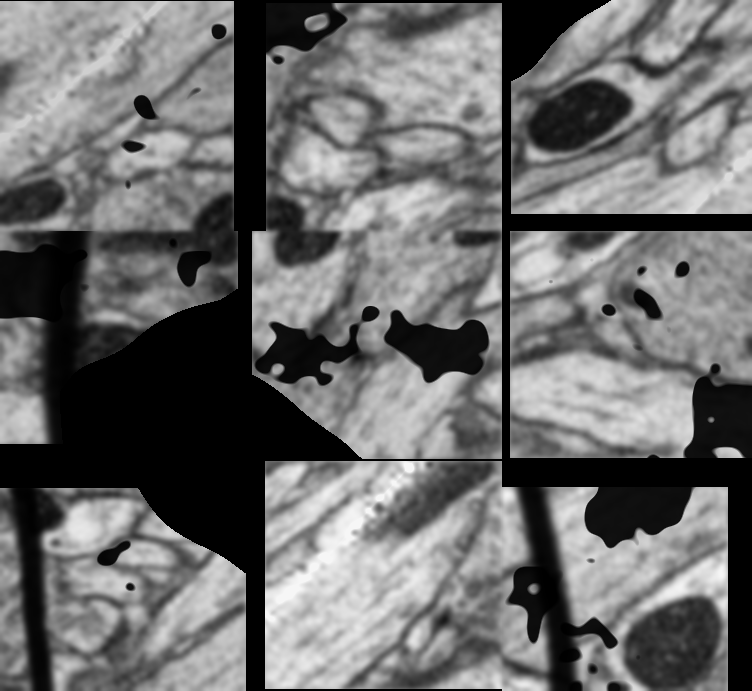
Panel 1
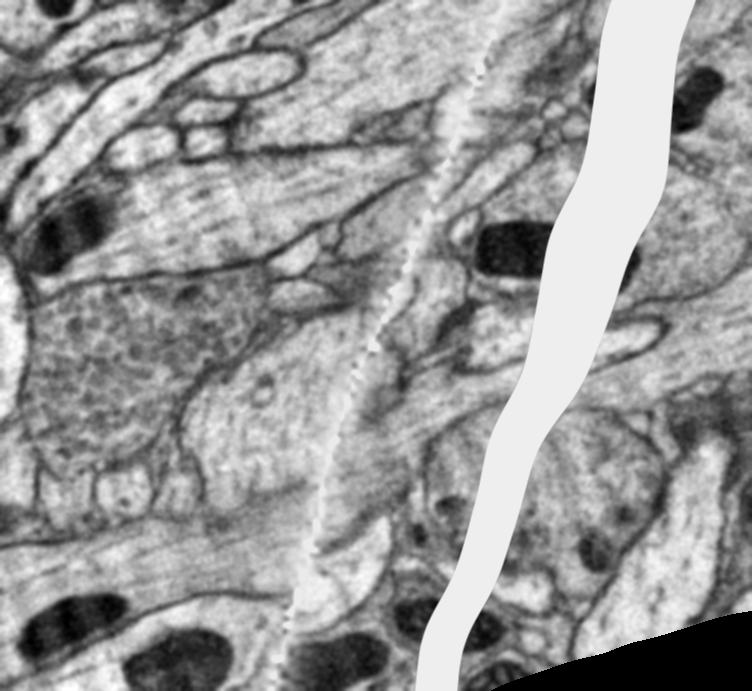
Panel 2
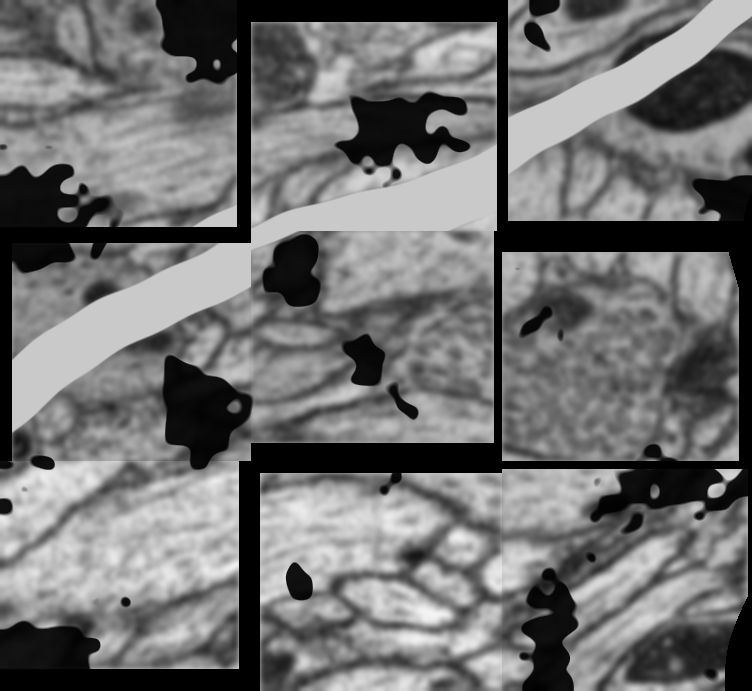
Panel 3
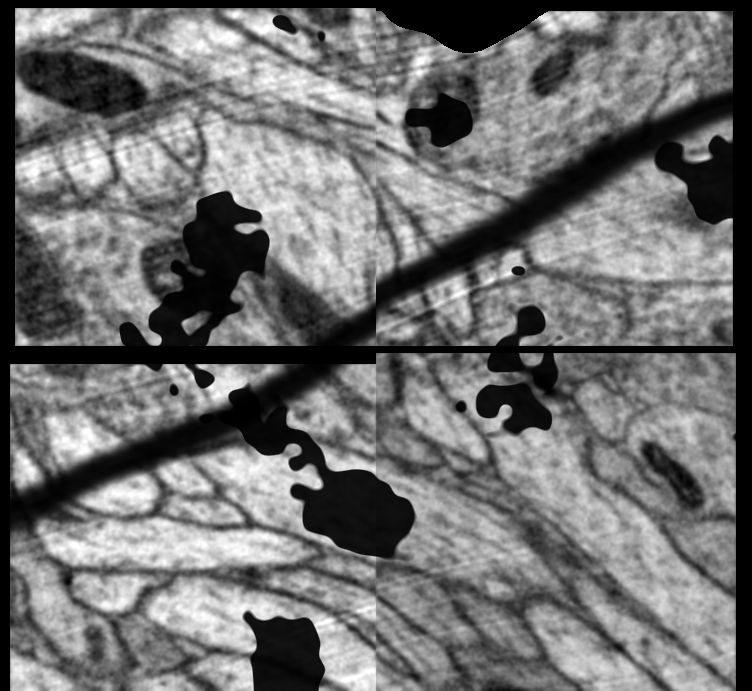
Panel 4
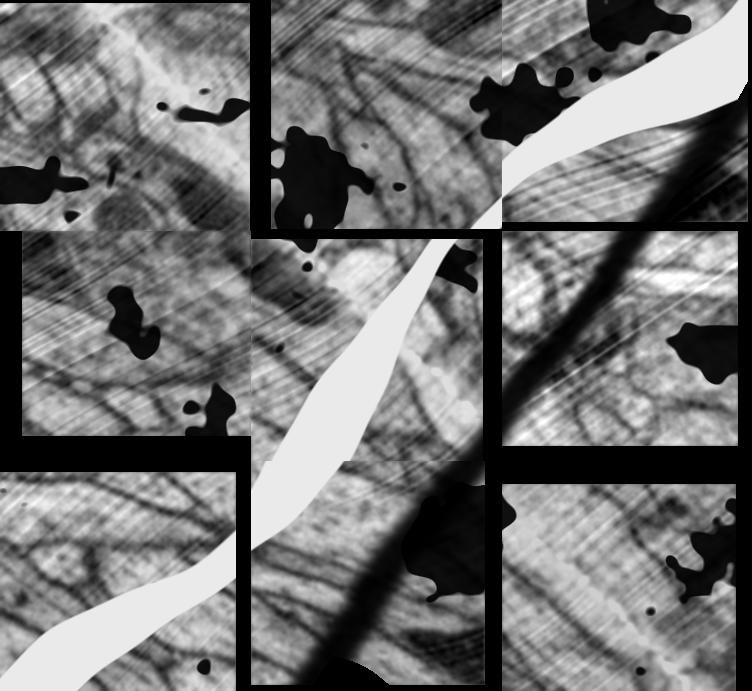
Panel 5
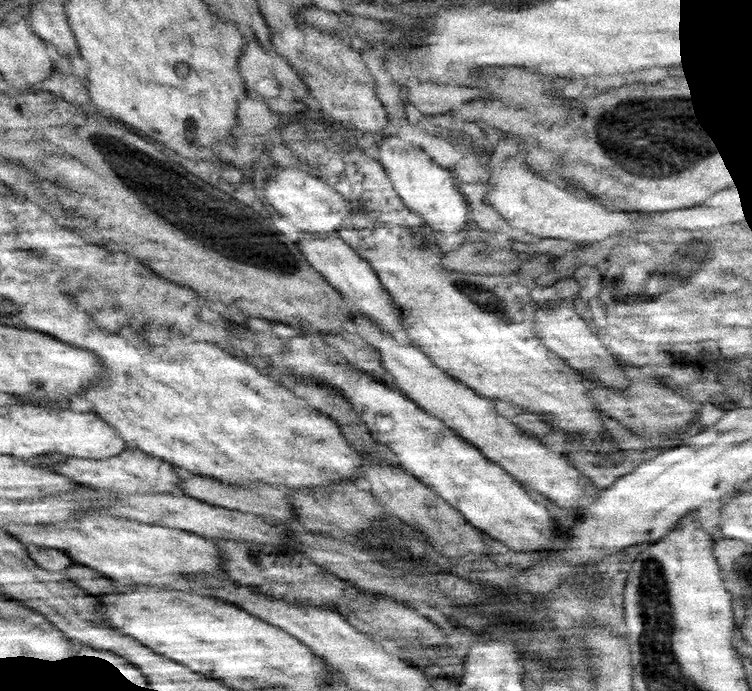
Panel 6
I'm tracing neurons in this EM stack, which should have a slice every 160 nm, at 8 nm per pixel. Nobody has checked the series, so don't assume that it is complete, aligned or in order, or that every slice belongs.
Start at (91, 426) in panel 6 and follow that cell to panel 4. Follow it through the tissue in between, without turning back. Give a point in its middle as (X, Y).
(174, 474)

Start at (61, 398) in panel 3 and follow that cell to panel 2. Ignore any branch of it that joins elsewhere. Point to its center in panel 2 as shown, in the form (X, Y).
(572, 126)

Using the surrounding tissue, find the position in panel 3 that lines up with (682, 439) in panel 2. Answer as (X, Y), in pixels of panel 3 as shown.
(68, 78)

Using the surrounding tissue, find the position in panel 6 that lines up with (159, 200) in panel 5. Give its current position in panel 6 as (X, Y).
(117, 184)

